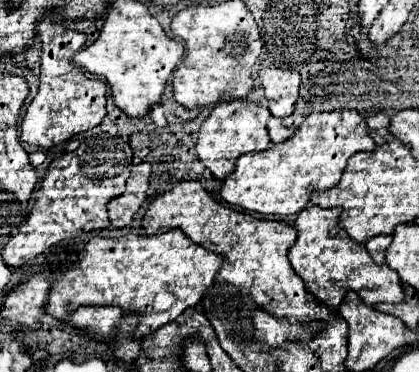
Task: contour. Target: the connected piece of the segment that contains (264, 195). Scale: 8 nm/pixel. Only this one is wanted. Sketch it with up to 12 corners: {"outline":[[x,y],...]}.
{"outline":[[313,112],[243,154],[221,198],[291,216],[371,152],[363,114]]}

